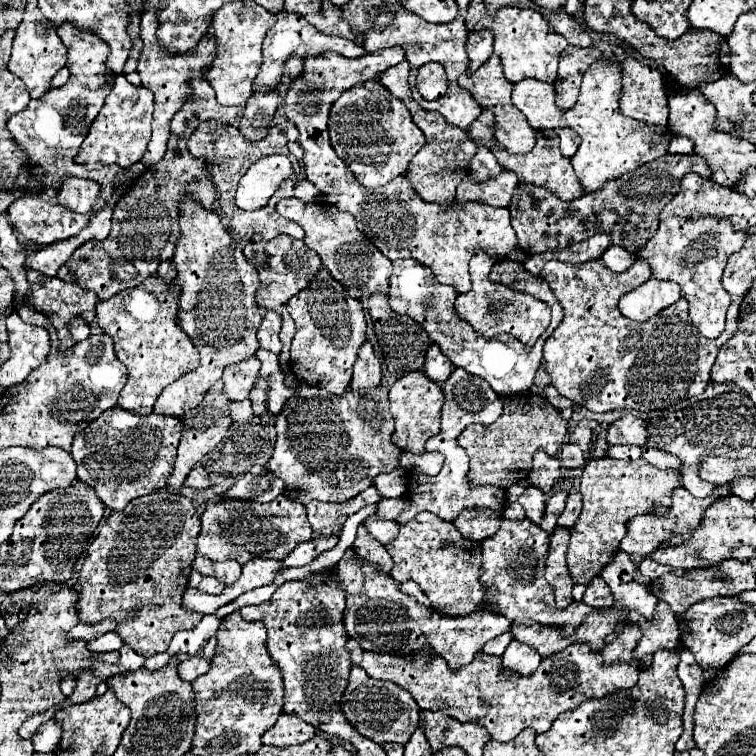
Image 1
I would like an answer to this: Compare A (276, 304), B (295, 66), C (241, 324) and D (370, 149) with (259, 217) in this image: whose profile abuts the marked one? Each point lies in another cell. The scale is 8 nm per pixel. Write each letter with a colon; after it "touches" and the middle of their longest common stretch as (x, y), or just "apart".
A: touches (273, 238)
B: apart
C: touches (236, 239)
D: apart

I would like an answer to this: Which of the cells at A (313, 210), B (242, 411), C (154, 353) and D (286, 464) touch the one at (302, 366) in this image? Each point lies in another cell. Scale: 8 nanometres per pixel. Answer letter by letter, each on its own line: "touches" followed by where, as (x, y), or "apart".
A: touches (340, 283)
B: apart
C: apart
D: touches (318, 386)

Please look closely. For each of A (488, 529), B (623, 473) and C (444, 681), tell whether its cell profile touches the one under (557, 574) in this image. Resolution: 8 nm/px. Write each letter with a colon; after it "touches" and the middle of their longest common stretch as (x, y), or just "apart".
A: apart
B: touches (566, 558)
C: apart

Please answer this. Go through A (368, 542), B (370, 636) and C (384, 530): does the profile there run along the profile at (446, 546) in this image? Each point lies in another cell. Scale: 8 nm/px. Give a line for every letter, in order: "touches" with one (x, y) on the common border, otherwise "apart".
A: touches (390, 556)
B: touches (451, 616)
C: touches (394, 537)

